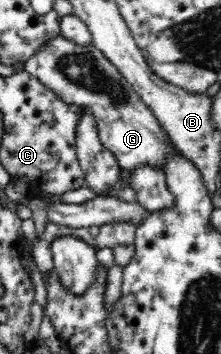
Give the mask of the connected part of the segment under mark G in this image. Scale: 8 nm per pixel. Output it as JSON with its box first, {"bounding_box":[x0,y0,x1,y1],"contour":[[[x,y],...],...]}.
{"bounding_box":[23,36,182,174],"contour":[[[61,36],[43,46],[23,66],[28,73],[37,75],[39,81],[57,91],[63,101],[77,103],[77,106],[95,113],[101,142],[115,153],[121,168],[129,173],[133,174],[143,166],[165,173],[169,158],[175,154],[182,156],[177,143],[139,97],[133,84],[95,45],[73,45]]]}

